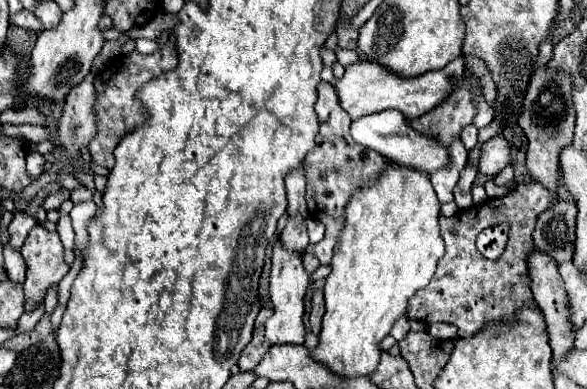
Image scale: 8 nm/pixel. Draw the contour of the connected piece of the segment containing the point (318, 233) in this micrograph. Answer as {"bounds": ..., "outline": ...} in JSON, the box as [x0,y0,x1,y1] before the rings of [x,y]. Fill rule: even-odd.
{"bounds":[306,218,324,242],"outline":[[[308,218],[306,224],[308,224],[310,242],[320,242],[320,238],[324,238],[324,226],[318,220],[314,220],[314,218]]]}

